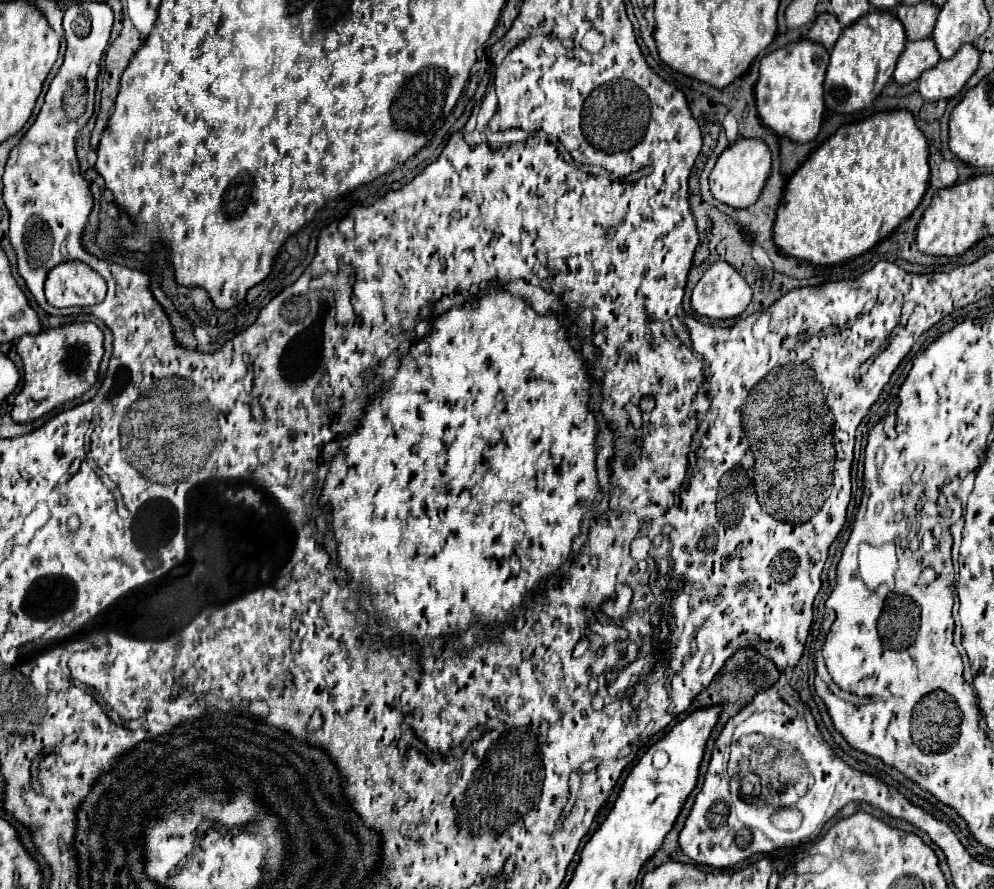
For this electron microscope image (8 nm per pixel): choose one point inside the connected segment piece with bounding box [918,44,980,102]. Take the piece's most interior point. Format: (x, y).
(947, 78)

